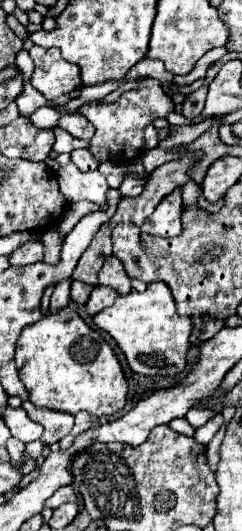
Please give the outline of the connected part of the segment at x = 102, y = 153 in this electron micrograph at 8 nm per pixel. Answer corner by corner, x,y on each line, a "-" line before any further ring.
146,78
136,88
120,94
116,102
104,104
100,100
90,100
90,102
84,102
78,112
86,116
96,128
94,144
90,144
88,150
94,154
98,164
108,162
108,160
128,164
136,160
144,148
144,128
152,124
156,118
166,118
166,114
170,114
172,110
174,110
174,102
162,90
160,82

